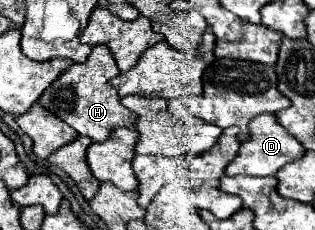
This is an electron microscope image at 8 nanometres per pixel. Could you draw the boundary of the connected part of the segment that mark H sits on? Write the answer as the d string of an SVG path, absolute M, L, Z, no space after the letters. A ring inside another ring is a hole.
M93 46L87 62L73 64L69 70L65 70L59 80L55 80L47 92L39 98L39 104L59 116L63 122L67 122L73 130L77 130L81 136L89 136L93 142L103 142L111 136L115 128L121 126L135 126L135 116L121 104L115 88L109 84L111 78L119 74L119 68L115 64L115 58L111 56L107 46Z

